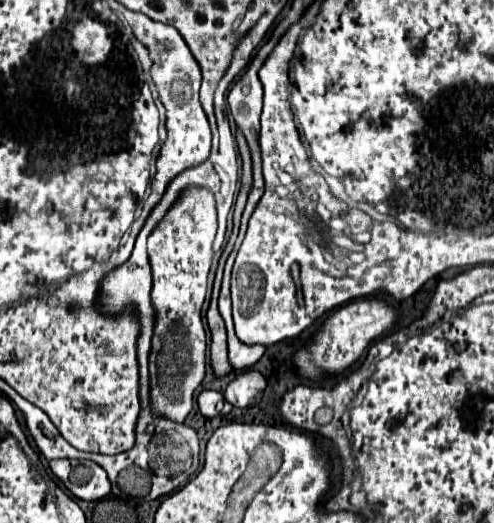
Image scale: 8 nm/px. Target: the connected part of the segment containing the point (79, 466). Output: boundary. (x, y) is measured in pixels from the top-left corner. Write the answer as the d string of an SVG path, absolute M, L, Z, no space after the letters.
M55 459L49 463L51 471L63 485L83 501L99 501L111 493L111 483L103 469L87 459Z

